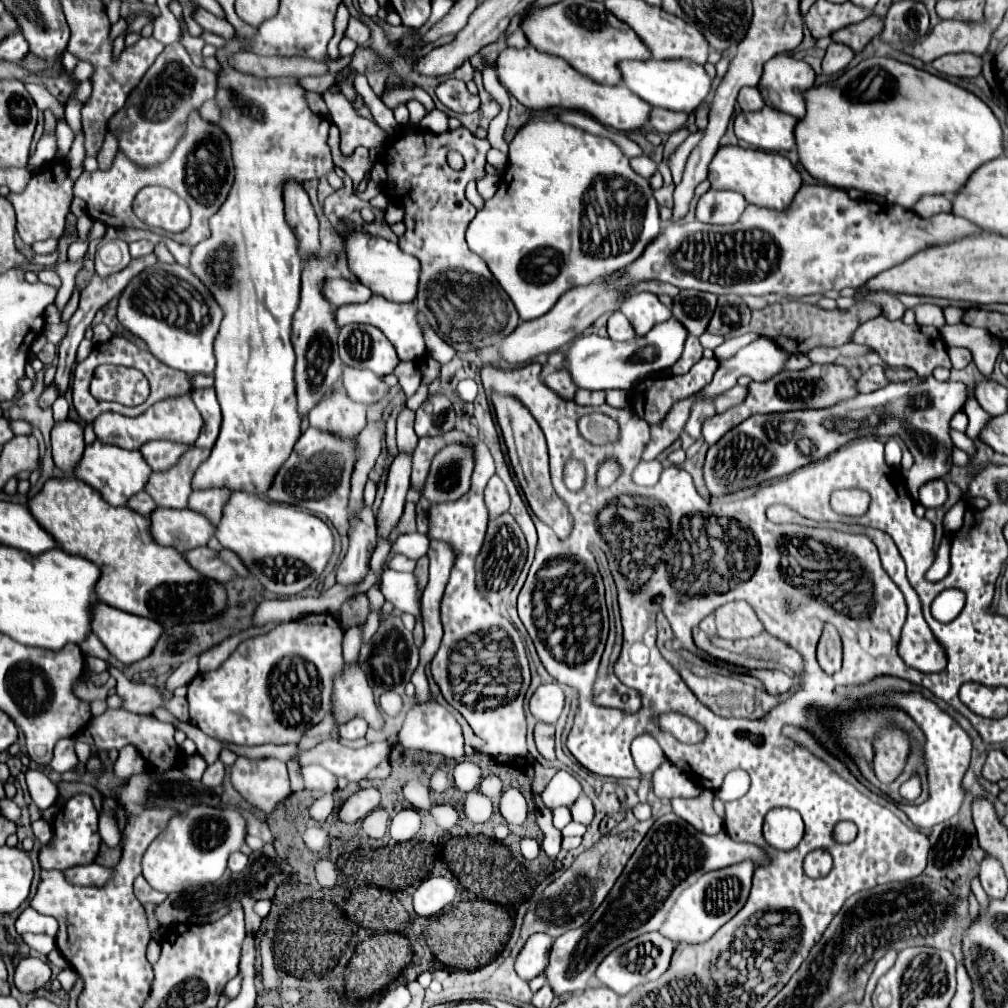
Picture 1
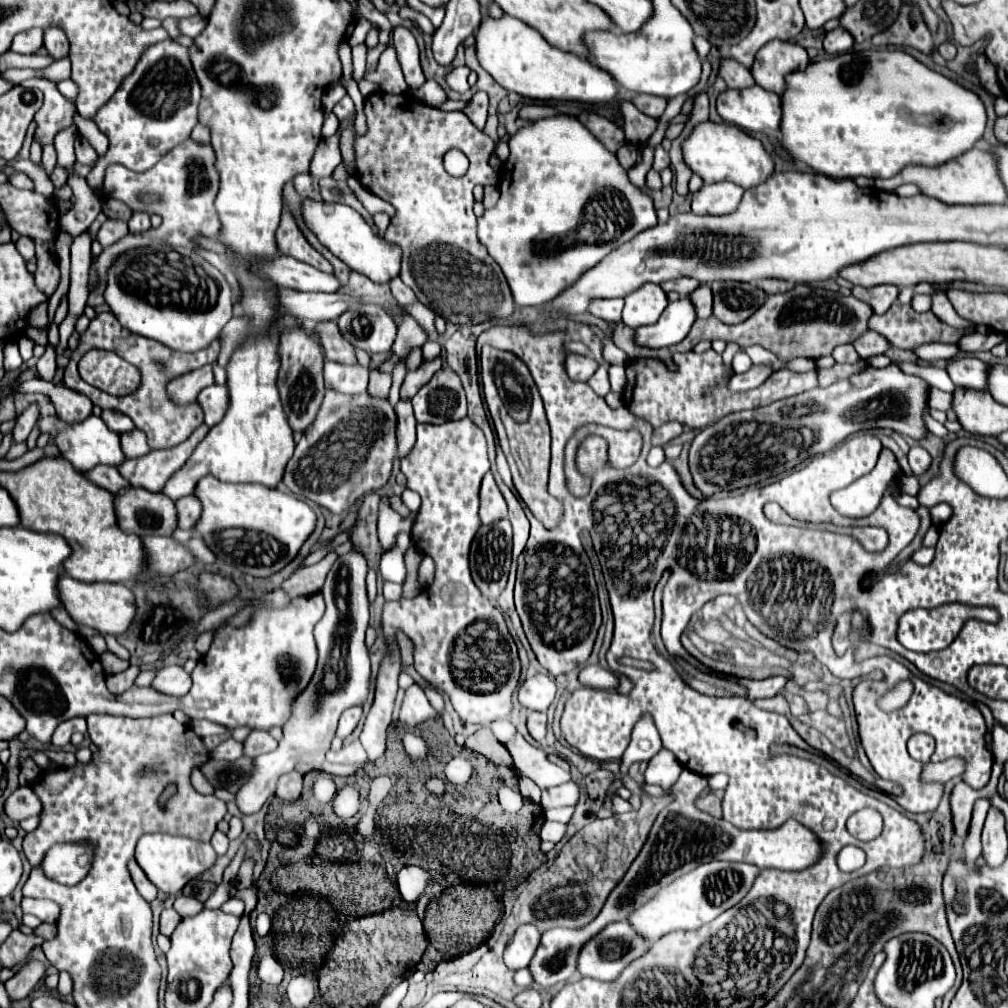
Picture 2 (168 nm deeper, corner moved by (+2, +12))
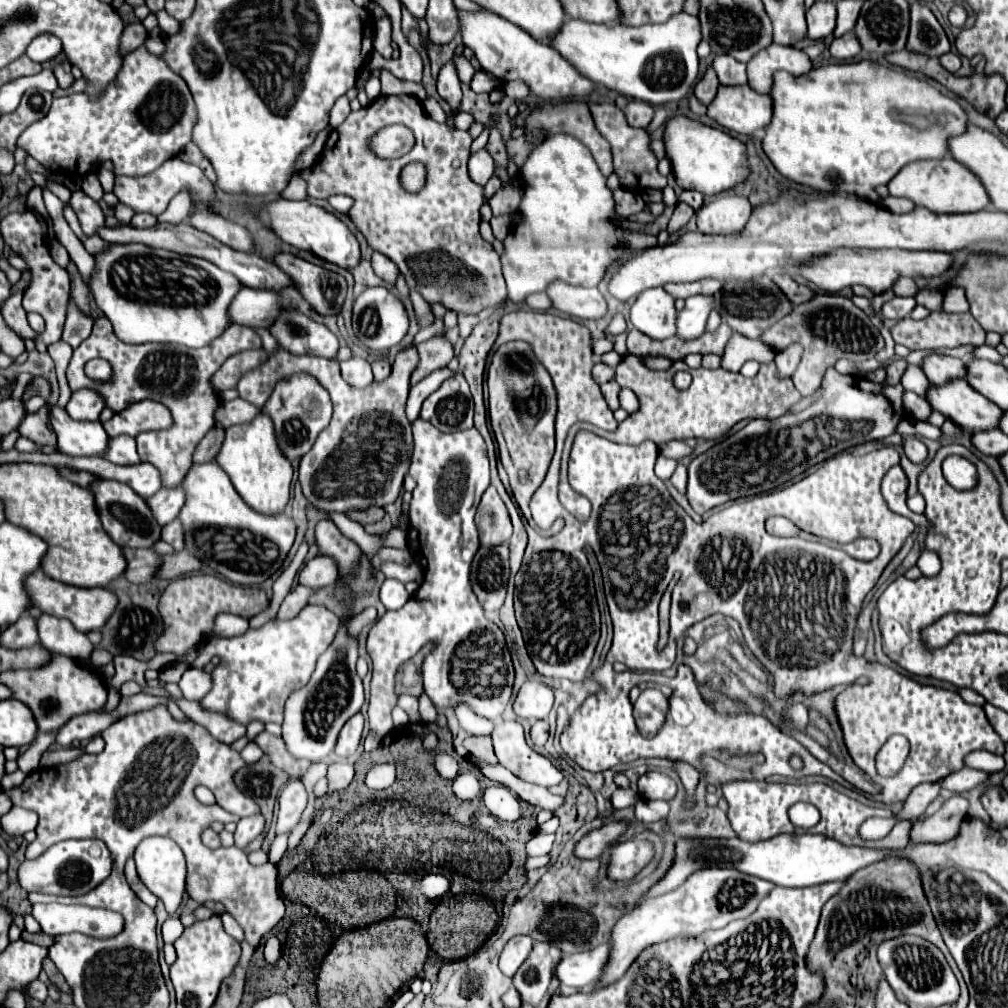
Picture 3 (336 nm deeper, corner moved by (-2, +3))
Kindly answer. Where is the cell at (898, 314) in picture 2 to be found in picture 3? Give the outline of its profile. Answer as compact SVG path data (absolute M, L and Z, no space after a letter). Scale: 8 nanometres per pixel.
M932 312L928 318L924 320L912 320L910 316L904 318L902 322L898 322L892 330L892 338L896 344L902 344L910 350L936 350L936 348L958 348L964 344L974 344L974 346L982 346L986 332L982 330L982 326L974 320L974 316L970 312L966 314L948 314L948 312Z

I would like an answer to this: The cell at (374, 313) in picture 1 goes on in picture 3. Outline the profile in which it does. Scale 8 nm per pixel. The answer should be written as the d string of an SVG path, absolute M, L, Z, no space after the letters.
M242 288L228 306L230 324L246 324L250 328L268 328L282 310L282 298L278 294Z

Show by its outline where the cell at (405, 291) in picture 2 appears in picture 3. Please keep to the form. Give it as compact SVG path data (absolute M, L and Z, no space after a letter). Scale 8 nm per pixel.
M380 252L372 254L372 268L386 282L396 282L396 278L398 278L396 264L390 258L386 258L384 254L380 254Z

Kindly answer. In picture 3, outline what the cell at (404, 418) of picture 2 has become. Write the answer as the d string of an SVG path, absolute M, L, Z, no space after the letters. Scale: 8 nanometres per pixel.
M446 366L446 368L434 370L434 372L428 374L426 378L422 378L416 386L410 388L410 396L408 396L408 404L406 404L406 414L408 414L408 420L410 420L410 422L418 418L422 402L424 402L444 380L448 380L452 374L456 374L456 370L450 370L450 368Z

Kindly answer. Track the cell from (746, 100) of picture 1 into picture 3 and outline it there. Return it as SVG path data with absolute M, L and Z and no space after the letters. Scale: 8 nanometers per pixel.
M716 56L712 62L720 84L724 86L738 86L746 84L746 64L734 60L732 56Z

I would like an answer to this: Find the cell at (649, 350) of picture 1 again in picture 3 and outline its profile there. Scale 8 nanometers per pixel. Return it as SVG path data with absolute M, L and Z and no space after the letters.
M690 296L682 312L678 312L678 336L682 340L698 338L704 332L708 314L712 310L714 298L708 296Z

